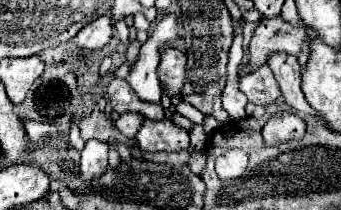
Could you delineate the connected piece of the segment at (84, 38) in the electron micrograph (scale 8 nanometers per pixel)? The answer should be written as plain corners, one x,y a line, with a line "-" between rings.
101,16
99,20
87,24
71,42
85,50
99,50
111,40
111,16

